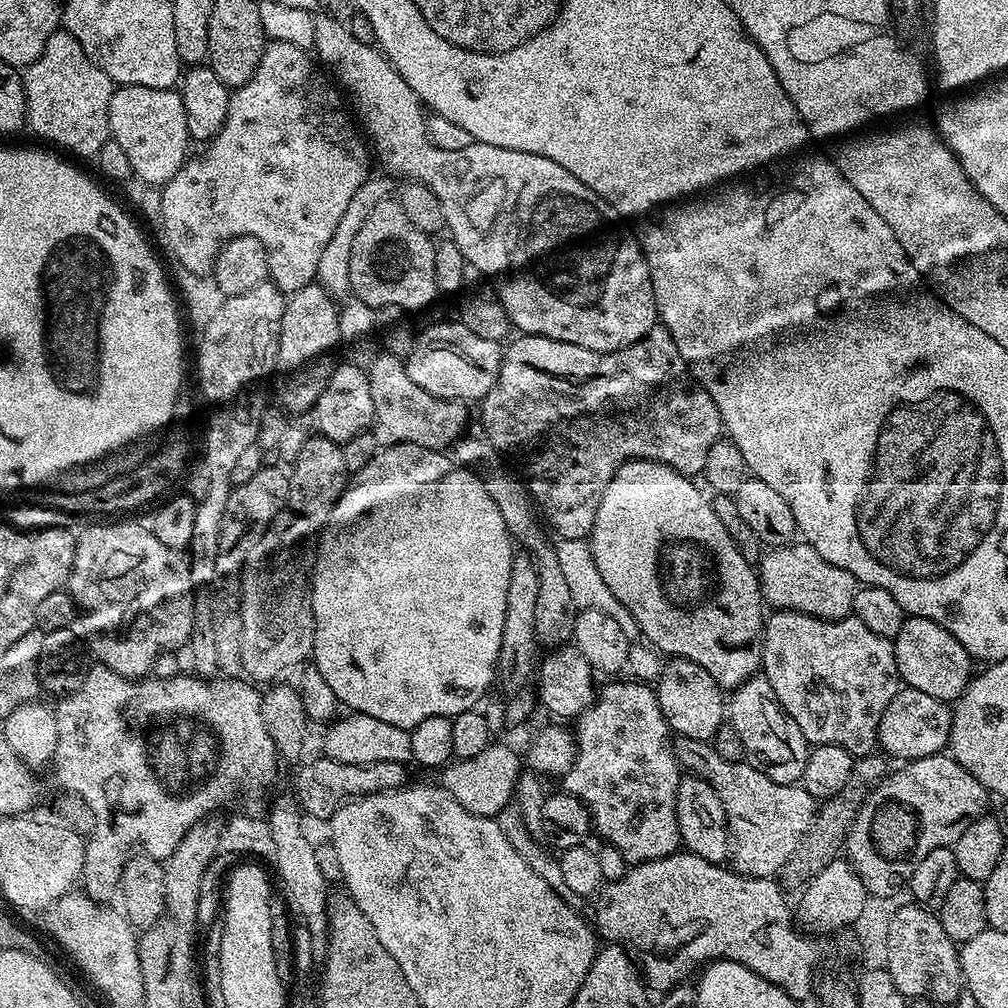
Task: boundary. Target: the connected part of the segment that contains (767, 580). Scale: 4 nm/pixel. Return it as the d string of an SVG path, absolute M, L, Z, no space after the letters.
M793 542L765 551L758 561L760 594L765 605L785 612L805 612L819 620L844 620L852 615L858 581L850 570L834 566L809 544Z

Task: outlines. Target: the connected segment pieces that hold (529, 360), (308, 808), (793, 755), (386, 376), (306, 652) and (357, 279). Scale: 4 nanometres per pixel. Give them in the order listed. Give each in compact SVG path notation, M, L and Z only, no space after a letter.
M662 326L654 327L638 342L613 352L586 350L586 346L574 346L570 342L558 342L554 338L545 336L520 334L515 338L517 340L509 348L503 349L500 373L490 394L486 394L483 400L479 401L480 420L484 423L482 432L499 453L508 458L513 456L520 463L519 471L526 477L528 489L535 500L540 516L553 533L557 532L560 540L582 540L591 537L594 518L598 514L598 502L602 502L602 494L606 490L606 486L610 486L614 474L628 460L662 462L673 468L675 472L680 472L689 478L699 477L703 473L706 466L706 454L710 450L710 446L714 446L714 442L718 442L722 438L718 406L714 402L714 398L710 398L706 394L706 390L689 376L688 369L682 362L682 354L678 354L678 346L674 346L674 338L670 338L670 330L666 330Z
M325 756L304 765L294 778L294 791L301 809L320 820L331 819L337 808L349 798L367 796L370 793L403 787L407 781L407 767L396 762L376 762L370 764L346 764L334 762Z
M763 674L751 676L731 693L726 704L726 720L738 730L738 738L742 738L747 763L762 770L766 778L774 778L774 782L800 784L803 781L810 751L808 739L798 730L798 722L776 700L774 686L770 686Z
M381 351L366 371L370 378L370 395L374 397L374 418L370 431L374 438L378 438L381 448L413 444L439 452L451 449L465 435L469 405L459 400L443 400L434 398L434 394L426 394L422 386L415 385L410 379L407 367L397 357Z
M285 510L280 512L275 518L274 522L270 522L270 526L266 530L266 534L262 534L262 538L258 538L258 546L254 546L254 550L250 550L250 554L246 558L246 562L244 563L244 571L240 573L238 577L238 583L240 583L240 589L238 589L238 595L240 598L240 613L242 614L242 650L240 651L240 657L242 658L242 666L244 667L243 675L247 677L249 681L252 682L260 682L256 680L268 680L267 682L275 681L277 678L275 676L280 676L283 674L287 668L292 668L295 664L300 664L305 659L306 661L311 657L312 654L312 647L314 646L314 634L316 633L316 623L314 622L314 614L312 613L312 594L311 594L311 587L312 587L312 566L314 563L314 525L307 520L306 518L302 518L297 512L293 512L291 510Z
M389 198L380 200L374 211L362 222L362 230L354 238L354 250L350 250L350 282L352 283L351 295L360 299L373 309L382 306L398 306L405 313L412 314L419 308L428 308L432 299L438 296L434 282L434 250L436 244L433 237L427 232L418 230L406 218L402 211L399 199Z

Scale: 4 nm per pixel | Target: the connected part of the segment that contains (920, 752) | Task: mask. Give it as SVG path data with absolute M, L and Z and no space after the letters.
M904 686L890 706L886 706L886 714L882 714L882 722L876 731L876 739L889 757L897 756L900 762L907 762L941 755L948 747L951 729L952 708L945 701L930 698L930 694L922 694L922 690Z

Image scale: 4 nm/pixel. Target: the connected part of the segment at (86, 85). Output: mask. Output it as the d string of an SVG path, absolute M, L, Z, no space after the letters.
M58 30L50 34L46 50L34 63L23 69L26 124L36 136L73 152L76 156L95 158L110 139L110 98L114 91L112 79L78 46L74 34Z

